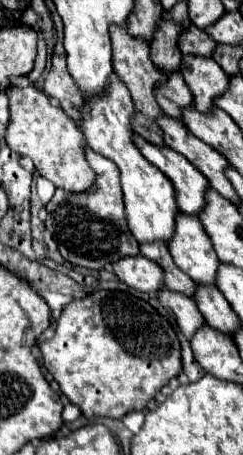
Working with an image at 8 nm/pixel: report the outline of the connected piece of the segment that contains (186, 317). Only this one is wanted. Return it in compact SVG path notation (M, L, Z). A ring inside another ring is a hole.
M165 287L157 293L157 299L163 307L169 307L175 313L177 325L187 339L193 339L195 331L205 325L205 319L193 299L185 299L185 295L173 295L173 291L167 291Z

